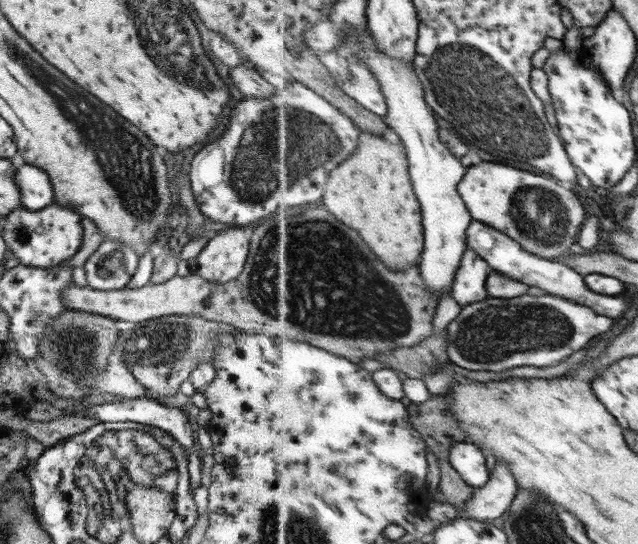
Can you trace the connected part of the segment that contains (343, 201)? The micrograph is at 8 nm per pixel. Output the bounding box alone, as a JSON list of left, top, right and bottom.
[323,130,425,270]

